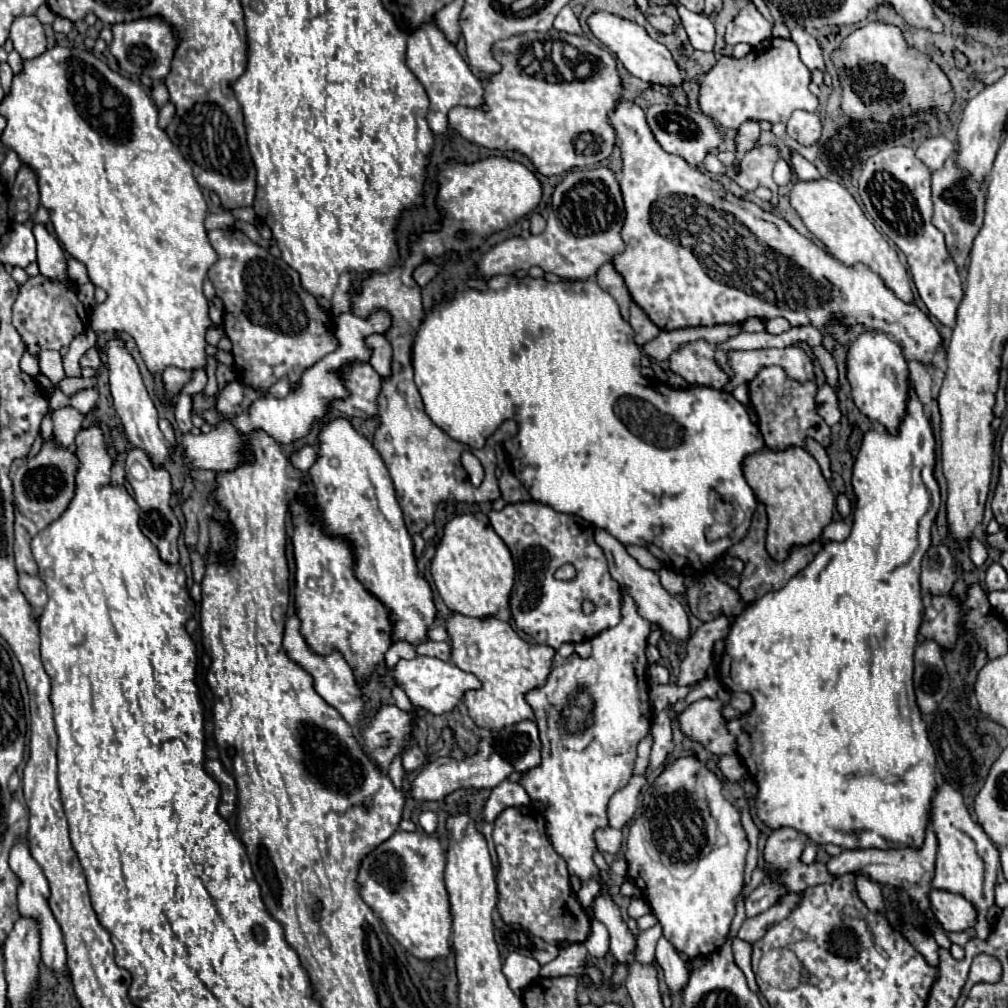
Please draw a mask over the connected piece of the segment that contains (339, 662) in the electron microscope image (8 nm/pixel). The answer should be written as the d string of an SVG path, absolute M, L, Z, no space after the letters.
M290 617L290 619L286 621L284 649L286 649L288 657L290 657L294 663L298 663L304 671L308 671L308 673L312 675L316 693L318 693L328 705L332 705L350 727L356 727L358 717L362 715L362 709L364 709L364 701L366 701L366 699L364 699L362 691L356 687L356 679L354 679L354 675L352 675L352 669L350 669L348 663L342 659L342 655L340 655L340 653L330 653L330 655L324 655L324 657L314 655L314 653L308 649L306 641L302 639L302 635L300 635L300 619L298 619L298 617Z

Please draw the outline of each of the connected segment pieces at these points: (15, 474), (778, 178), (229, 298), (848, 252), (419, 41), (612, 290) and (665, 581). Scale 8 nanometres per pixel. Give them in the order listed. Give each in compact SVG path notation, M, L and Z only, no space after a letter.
M50 437L40 453L36 457L22 457L16 459L10 467L10 479L14 483L14 557L16 557L16 569L24 571L28 575L38 573L38 565L30 551L32 537L42 531L46 525L56 521L74 499L76 489L76 473L80 469L80 461L72 449L62 449L58 443Z
M778 159L776 167L774 167L774 181L776 181L776 185L788 185L790 179L792 179L792 175L790 175L788 163L784 159Z
M210 231L208 239L218 253L216 265L212 265L208 271L208 279L216 287L216 295L224 301L224 331L232 341L232 357L238 379L262 395L268 395L268 389L284 375L290 377L292 385L298 383L304 369L332 353L338 345L332 333L332 325L326 325L330 323L330 317L318 307L316 299L300 287L300 277L292 267L270 255L264 247L252 243L242 231Z
M824 177L814 181L798 179L790 187L790 205L796 209L808 231L814 237L818 237L836 259L840 259L844 265L854 263L868 265L876 275L882 277L882 281L896 293L898 299L912 303L912 291L906 267L900 263L896 251L882 237L882 233L866 219L862 207L856 203L852 193L844 185L838 185L836 181Z
M426 23L408 35L406 65L416 75L416 79L424 85L424 89L430 97L428 123L434 133L438 133L442 137L452 137L452 129L448 127L448 111L456 105L472 107L472 109L474 107L486 109L482 81L472 73L472 69L460 57L456 47L444 39L444 35L436 29L434 23Z
M612 263L602 265L602 267L598 269L598 273L596 273L596 281L598 281L598 285L600 285L602 289L606 289L606 291L616 299L616 303L620 305L622 317L628 321L628 305L630 305L632 297L630 297L626 285L624 285L624 279L616 273L614 265L612 265Z
M662 567L660 569L660 583L662 583L662 587L670 593L670 595L684 595L686 593L686 585L684 585L684 577L678 573L678 571L674 571L674 569L670 569L670 567Z

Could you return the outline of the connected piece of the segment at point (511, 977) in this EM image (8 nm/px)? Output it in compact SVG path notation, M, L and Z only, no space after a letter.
M510 953L504 961L502 967L510 989L522 997L522 989L526 989L526 985L532 985L538 977L540 977L540 965L538 961L534 961L532 957L520 955L520 953Z

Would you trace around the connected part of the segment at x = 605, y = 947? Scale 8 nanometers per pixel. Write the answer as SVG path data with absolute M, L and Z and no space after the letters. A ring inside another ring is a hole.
M592 921L592 929L584 945L592 957L604 957L604 953L609 951L608 929L600 921Z

